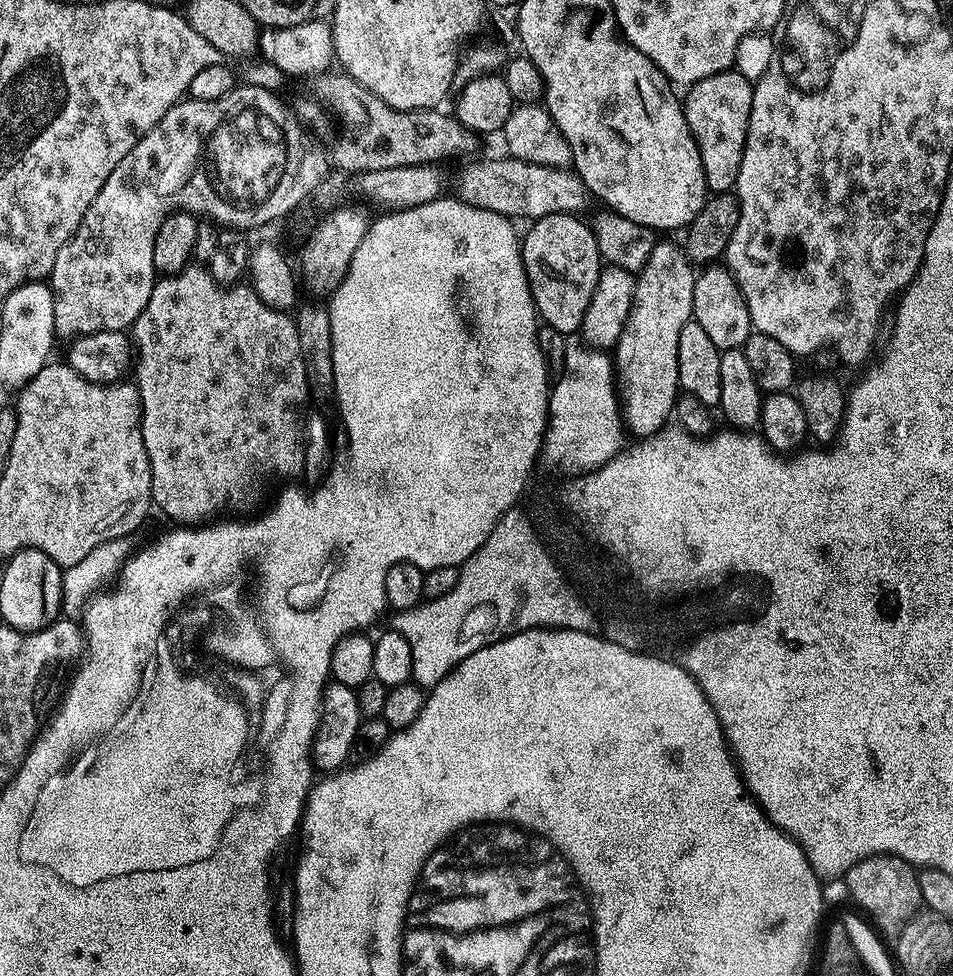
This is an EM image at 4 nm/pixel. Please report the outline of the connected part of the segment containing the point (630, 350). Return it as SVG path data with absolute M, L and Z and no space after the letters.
M657 242L646 266L635 277L628 323L614 347L618 409L623 427L627 431L629 428L633 437L652 436L669 423L668 415L669 418L673 415L677 396L682 392L678 378L678 338L682 326L692 319L697 275L693 261L679 243Z

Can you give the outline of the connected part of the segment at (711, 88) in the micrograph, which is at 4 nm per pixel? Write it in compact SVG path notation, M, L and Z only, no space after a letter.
M729 70L702 78L702 82L687 89L688 97L683 97L684 117L702 154L702 170L706 174L709 193L732 192L738 182L750 122L753 87L753 81L747 80L737 70Z

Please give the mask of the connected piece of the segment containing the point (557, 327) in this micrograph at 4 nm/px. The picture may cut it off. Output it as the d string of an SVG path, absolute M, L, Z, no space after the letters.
M559 212L542 216L531 221L532 229L522 236L522 255L524 269L528 275L528 285L532 287L532 301L541 321L544 320L556 332L579 333L583 324L583 315L590 305L591 295L598 285L599 274L602 269L598 242L594 238L591 227L580 221L579 215L571 212Z

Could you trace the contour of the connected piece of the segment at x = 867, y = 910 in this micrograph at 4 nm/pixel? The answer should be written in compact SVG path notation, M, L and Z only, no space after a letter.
M867 856L851 868L846 879L851 903L856 903L856 908L881 933L899 933L900 929L917 915L921 907L920 878L917 869L897 856Z

